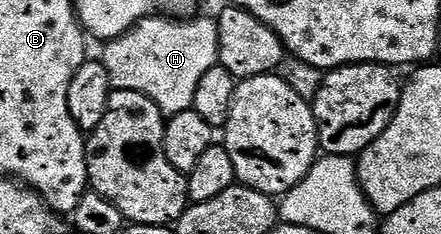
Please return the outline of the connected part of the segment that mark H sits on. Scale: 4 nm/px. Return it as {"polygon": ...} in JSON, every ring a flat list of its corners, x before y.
{"polygon":[[153,16,144,18,141,22,135,22,122,36,111,39,102,55,102,61,106,72,110,76,110,84,113,90,125,90,126,92,138,92,154,104,165,114,174,114,191,110,194,104,194,91,210,68,219,63,219,24,215,17,200,18,193,16,183,20,171,16]]}

